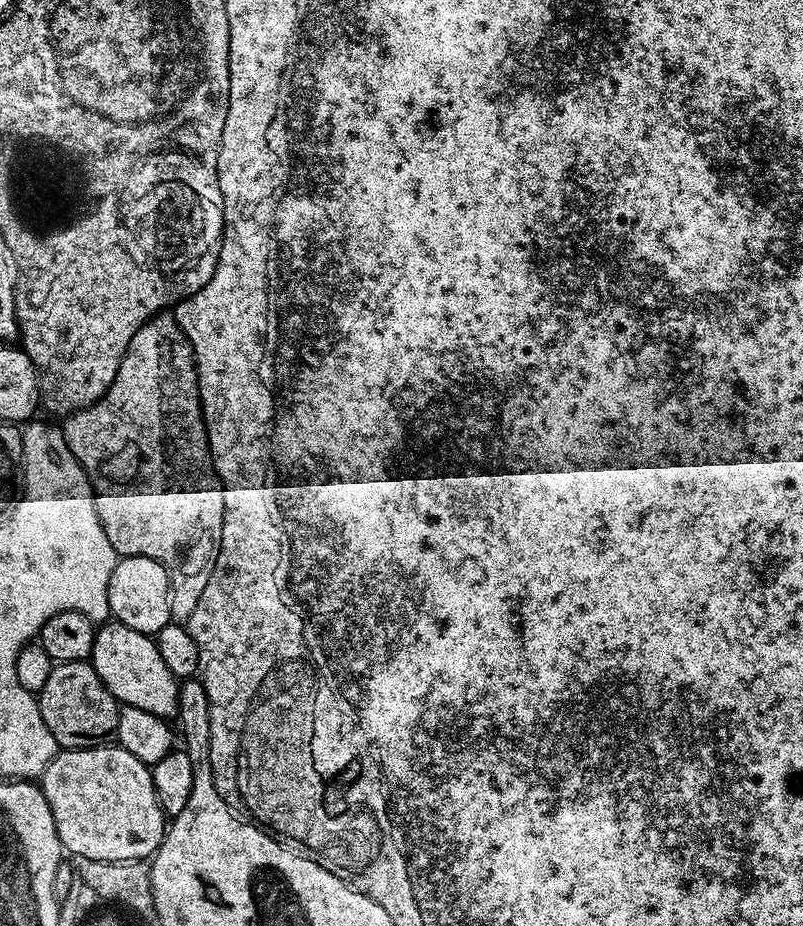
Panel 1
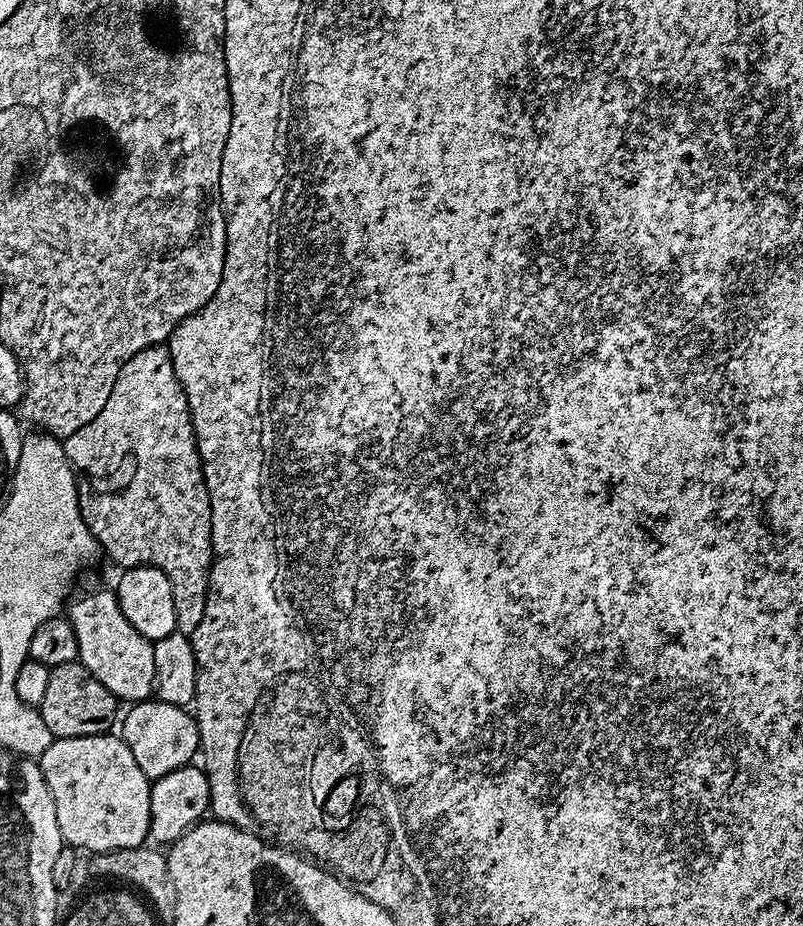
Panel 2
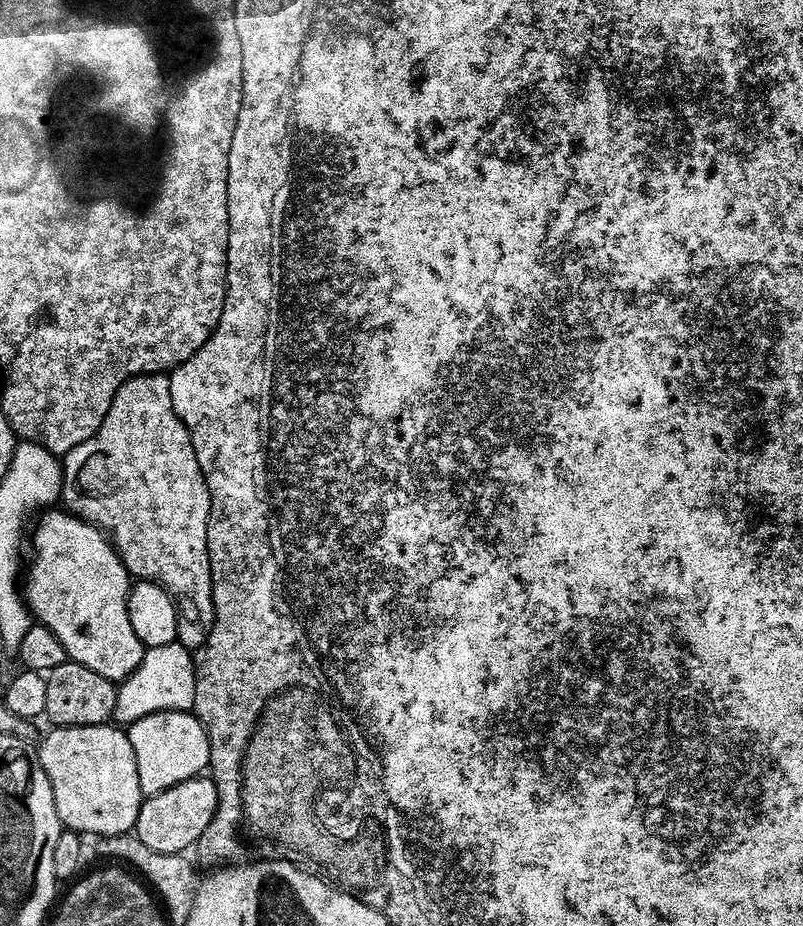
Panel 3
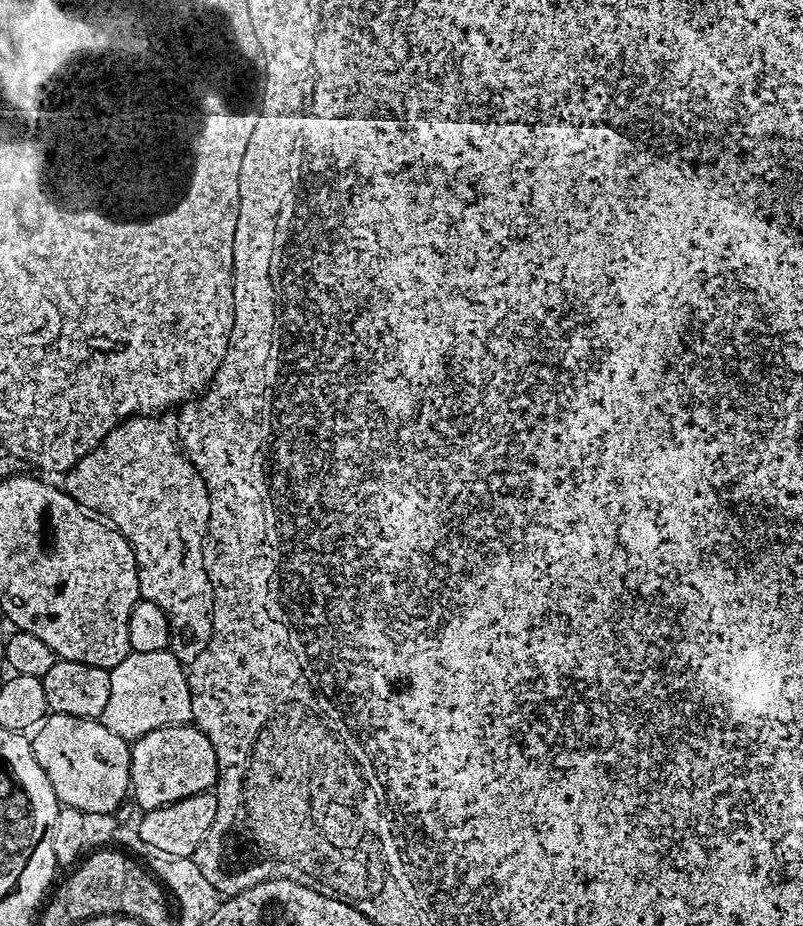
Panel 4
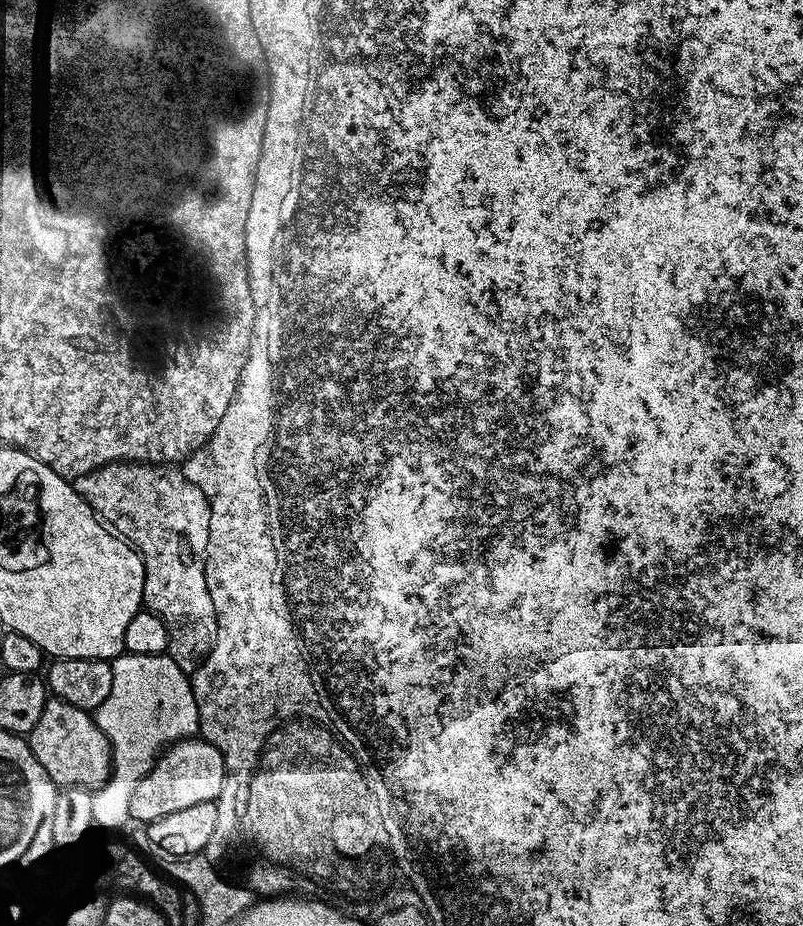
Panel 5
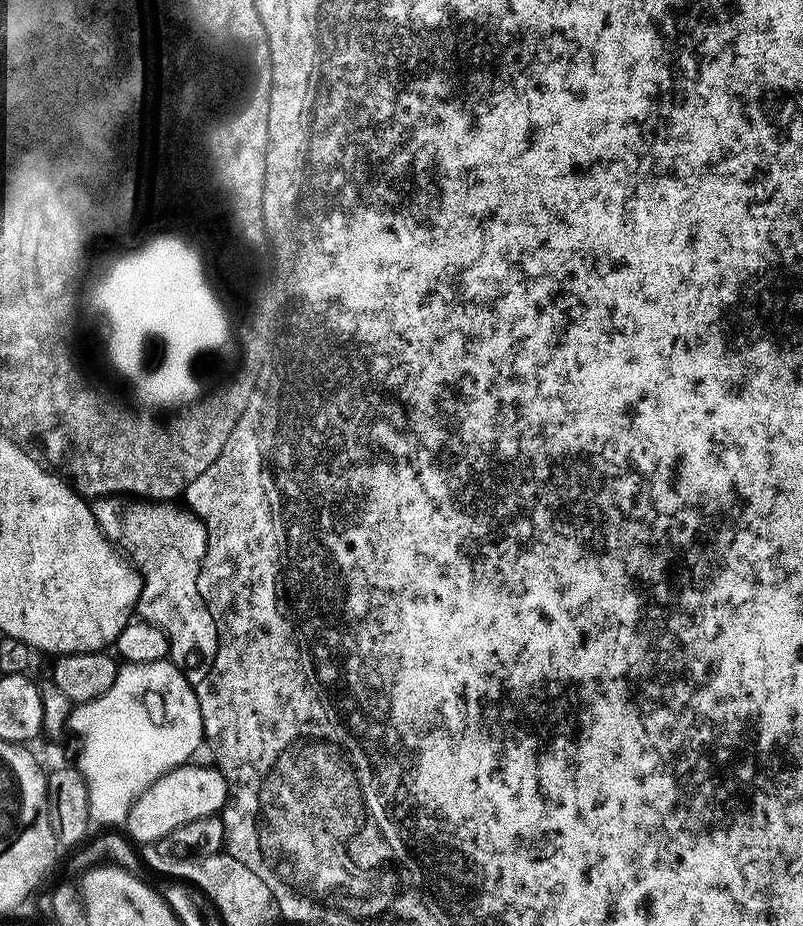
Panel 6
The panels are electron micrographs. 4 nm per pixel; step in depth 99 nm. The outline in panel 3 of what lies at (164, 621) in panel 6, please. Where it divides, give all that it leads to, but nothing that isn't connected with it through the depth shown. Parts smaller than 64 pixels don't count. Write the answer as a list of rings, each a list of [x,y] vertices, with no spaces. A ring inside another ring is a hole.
[[[149,372],[130,377],[114,394],[114,402],[110,402],[110,410],[106,414],[102,426],[98,426],[98,430],[93,436],[86,438],[86,442],[82,442],[78,446],[74,446],[74,450],[64,453],[62,467],[64,469],[63,507],[72,515],[78,516],[90,524],[95,524],[101,532],[107,535],[108,539],[112,541],[112,545],[116,547],[116,553],[122,558],[129,577],[136,580],[153,580],[154,583],[161,584],[166,589],[176,602],[176,621],[178,622],[176,643],[189,650],[200,648],[206,642],[216,617],[214,598],[212,597],[212,575],[208,561],[208,543],[206,542],[206,530],[210,518],[210,494],[208,493],[208,482],[204,479],[204,474],[200,469],[200,457],[194,454],[194,446],[190,442],[188,427],[178,418],[178,414],[174,410],[174,402],[170,402],[168,376],[159,372]]]

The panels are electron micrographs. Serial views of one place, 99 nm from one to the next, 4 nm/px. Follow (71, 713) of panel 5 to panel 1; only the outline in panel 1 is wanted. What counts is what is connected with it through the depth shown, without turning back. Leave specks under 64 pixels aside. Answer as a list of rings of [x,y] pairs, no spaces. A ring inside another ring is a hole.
[[[119,746],[69,748],[57,751],[55,758],[39,777],[40,789],[54,814],[61,849],[73,852],[80,860],[147,861],[164,841],[166,817],[156,797],[149,765]]]

